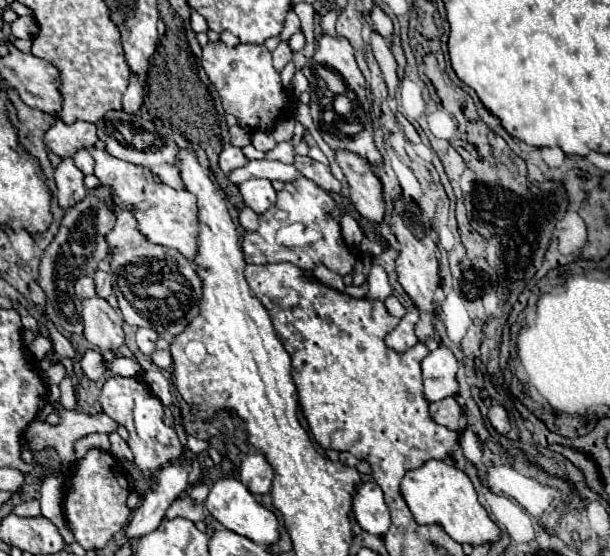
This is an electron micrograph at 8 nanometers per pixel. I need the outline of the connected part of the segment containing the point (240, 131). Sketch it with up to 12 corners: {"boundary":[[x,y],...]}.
{"boundary":[[229,127],[231,143],[237,147],[251,143],[249,127]]}

